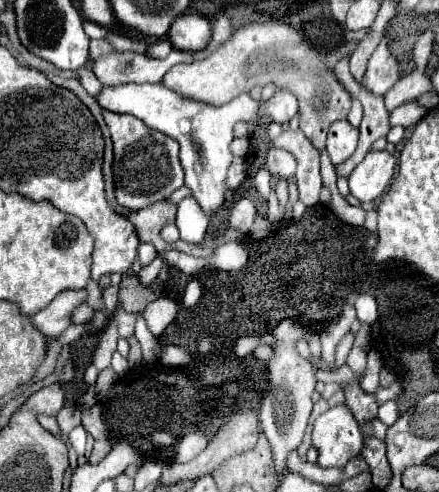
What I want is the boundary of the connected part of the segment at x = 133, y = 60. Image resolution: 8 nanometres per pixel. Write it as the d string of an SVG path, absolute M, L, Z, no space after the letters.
M173 50L167 58L153 58L137 52L115 52L93 60L93 72L103 86L123 86L129 82L161 82L163 74L181 62L191 62L193 54L185 50Z

